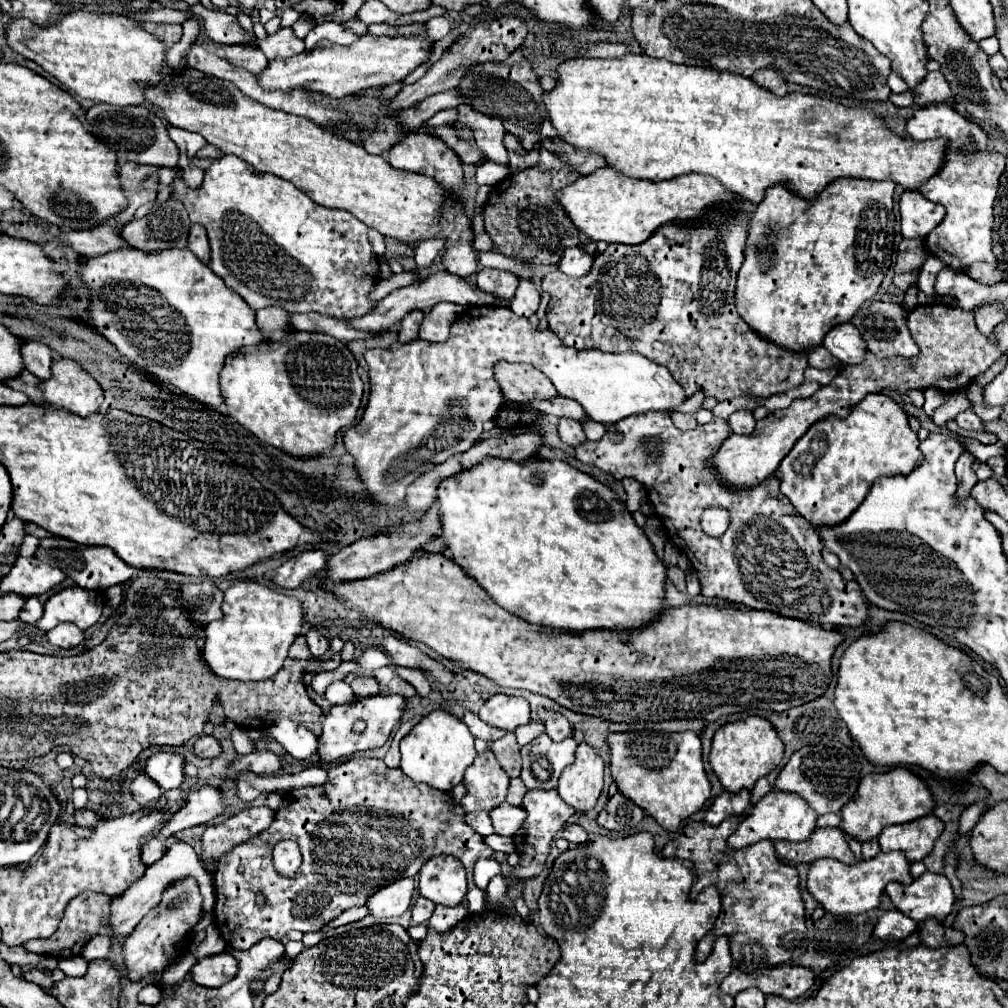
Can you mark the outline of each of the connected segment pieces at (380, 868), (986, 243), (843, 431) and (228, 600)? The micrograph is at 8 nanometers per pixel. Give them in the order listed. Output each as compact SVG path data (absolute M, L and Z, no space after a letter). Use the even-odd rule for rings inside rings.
M351 758L329 766L327 774L329 778L323 786L287 790L283 796L283 806L279 812L275 812L271 826L259 836L237 844L231 852L219 858L213 880L217 894L225 898L217 898L215 916L217 928L231 948L247 950L263 938L281 940L289 930L317 932L343 910L351 906L363 906L367 898L383 886L403 876L417 876L421 866L435 854L449 854L463 862L465 872L469 874L469 912L485 910L483 892L473 884L473 866L479 858L489 858L493 850L485 844L483 836L465 824L465 810L461 806L451 806L445 792L435 790L429 784L417 784L399 768L391 770L383 760L377 758ZM281 840L295 840L301 848L303 862L293 878L279 874L273 866L271 852ZM255 894L263 894L267 904L257 906Z
M945 102L915 110L915 114L907 122L907 134L915 140L951 138L943 170L927 180L919 190L931 202L943 204L947 212L943 222L931 232L929 238L925 238L927 248L931 250L931 254L935 254L955 270L963 270L973 262L991 262L995 266L991 252L993 204L999 190L999 176L1005 168L1005 156L999 152L991 152L987 134L975 122L963 118Z
M883 394L865 396L847 418L825 418L813 424L805 436L793 446L793 450L783 458L779 466L781 494L789 498L791 506L801 514L811 526L837 526L845 522L853 510L863 502L871 484L881 476L907 476L923 460L919 452L919 438L907 424L907 414L901 406Z
M235 582L227 588L225 600L223 600L223 618L217 622L209 622L205 626L205 648L203 648L203 660L209 664L215 676L229 678L229 680L267 680L269 676L277 674L283 666L283 660L287 658L287 650L297 638L299 630L303 626L303 614L301 614L301 602L293 596L281 594L277 590L271 590L257 582Z

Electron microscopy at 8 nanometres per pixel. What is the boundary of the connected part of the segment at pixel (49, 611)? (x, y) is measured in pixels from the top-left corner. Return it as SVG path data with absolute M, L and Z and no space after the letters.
M79 586L65 588L45 602L45 614L39 620L37 628L49 632L57 624L71 622L81 630L87 630L99 620L103 606L105 596L101 592L89 592Z

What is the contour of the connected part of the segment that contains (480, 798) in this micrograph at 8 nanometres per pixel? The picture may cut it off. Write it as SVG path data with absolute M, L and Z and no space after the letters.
M491 750L477 754L475 762L467 768L465 778L465 798L461 800L461 806L467 812L475 810L493 810L501 802L505 802L505 794L509 788L509 776L499 766L495 754Z

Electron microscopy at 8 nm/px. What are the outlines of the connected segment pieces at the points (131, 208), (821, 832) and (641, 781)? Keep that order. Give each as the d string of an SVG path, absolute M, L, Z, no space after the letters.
M125 162L119 168L119 180L123 186L123 192L129 200L129 206L117 214L113 220L119 220L121 226L133 220L135 210L141 204L149 204L157 198L159 190L159 168L157 166L147 166L147 164L135 164L135 162Z
M817 828L805 842L775 842L775 852L789 862L813 862L819 858L835 858L845 864L855 864L847 838L841 828Z
M611 732L607 736L611 776L619 792L643 808L665 830L679 830L681 822L701 810L711 796L711 784L703 770L701 740L695 732Z

